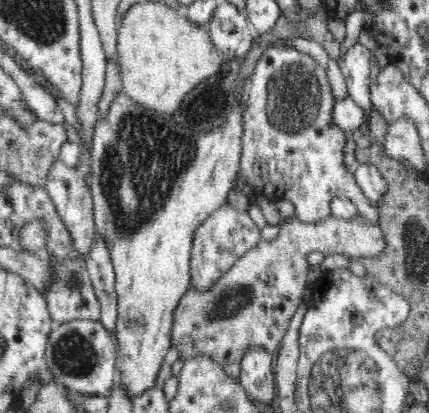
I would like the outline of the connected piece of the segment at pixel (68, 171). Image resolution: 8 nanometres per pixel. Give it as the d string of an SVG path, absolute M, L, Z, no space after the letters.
M60 160L52 166L45 182L45 189L48 191L50 198L56 205L56 212L59 214L61 222L66 225L72 243L78 251L79 258L84 261L87 257L90 247L93 245L95 237L95 221L93 208L93 194L90 187L86 185L86 181L82 178L76 168L68 168Z

